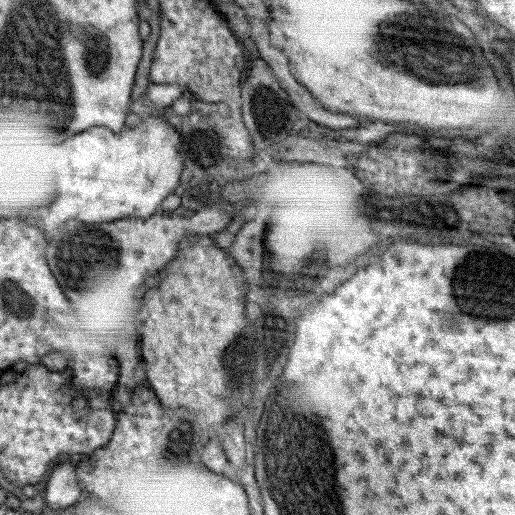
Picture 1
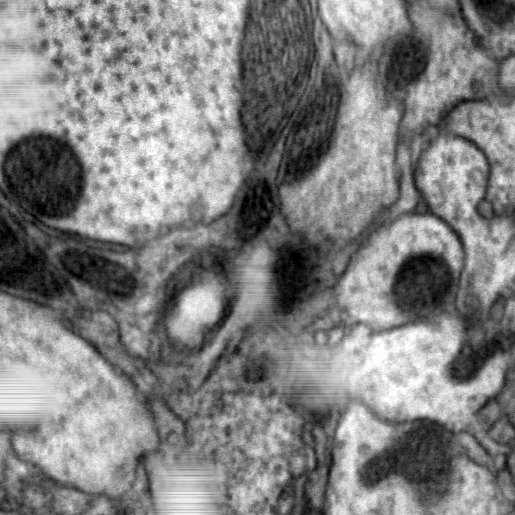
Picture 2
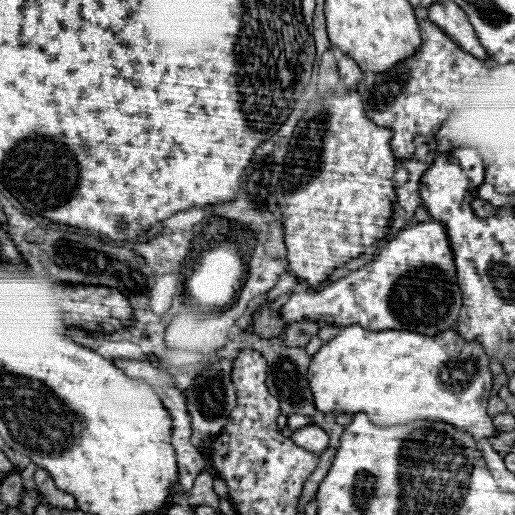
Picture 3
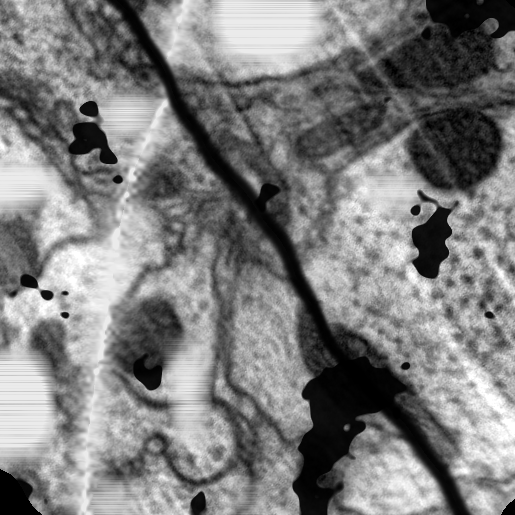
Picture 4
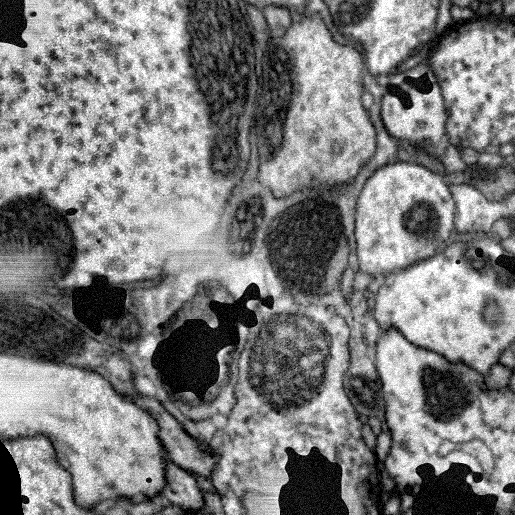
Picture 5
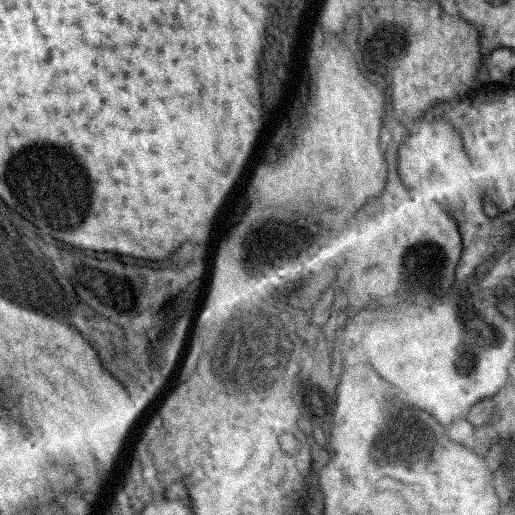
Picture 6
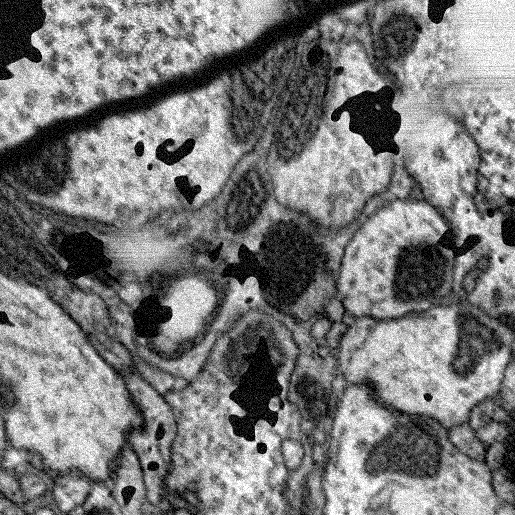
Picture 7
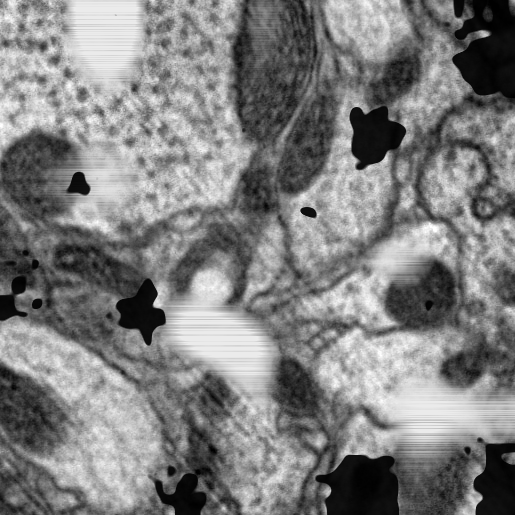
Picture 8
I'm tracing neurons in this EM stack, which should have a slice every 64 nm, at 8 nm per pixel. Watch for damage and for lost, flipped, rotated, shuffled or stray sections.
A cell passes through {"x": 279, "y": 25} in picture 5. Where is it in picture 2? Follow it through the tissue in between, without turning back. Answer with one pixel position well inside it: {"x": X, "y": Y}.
{"x": 345, "y": 53}

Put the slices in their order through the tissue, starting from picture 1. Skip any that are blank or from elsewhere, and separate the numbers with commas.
1, 3, 8, 4, 2, 7, 6, 5

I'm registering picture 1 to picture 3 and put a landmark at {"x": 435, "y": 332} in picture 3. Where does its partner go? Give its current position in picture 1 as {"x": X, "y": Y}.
{"x": 67, "y": 230}

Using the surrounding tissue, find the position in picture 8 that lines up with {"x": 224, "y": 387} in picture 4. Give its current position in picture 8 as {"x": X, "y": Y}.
{"x": 405, "y": 197}

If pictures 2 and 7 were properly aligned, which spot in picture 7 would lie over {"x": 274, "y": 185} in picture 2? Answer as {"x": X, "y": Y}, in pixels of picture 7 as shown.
{"x": 264, "y": 169}

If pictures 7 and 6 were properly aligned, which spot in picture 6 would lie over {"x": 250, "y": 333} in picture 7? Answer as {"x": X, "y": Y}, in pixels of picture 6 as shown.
{"x": 246, "y": 329}

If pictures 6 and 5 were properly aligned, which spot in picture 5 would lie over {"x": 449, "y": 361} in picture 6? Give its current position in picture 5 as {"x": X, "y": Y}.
{"x": 474, "y": 313}

